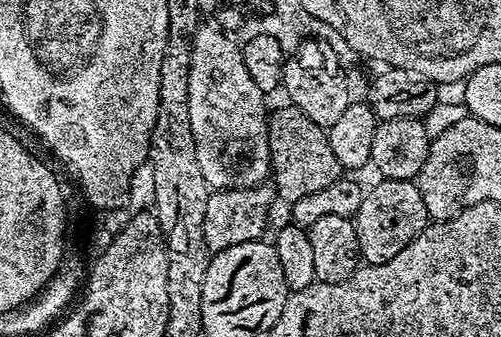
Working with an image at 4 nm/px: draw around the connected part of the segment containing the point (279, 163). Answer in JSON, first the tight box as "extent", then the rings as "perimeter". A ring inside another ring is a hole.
{"extent":[268,104,342,204],"perimeter":[[[291,104],[283,105],[284,106],[278,107],[277,110],[275,107],[268,116],[268,139],[270,140],[270,156],[272,157],[272,161],[270,163],[270,178],[274,183],[275,197],[279,199],[279,201],[281,198],[285,204],[291,204],[293,202],[297,202],[298,200],[302,200],[302,196],[310,196],[310,192],[322,192],[322,188],[330,188],[330,184],[334,184],[341,178],[342,167],[338,164],[338,156],[334,156],[334,148],[330,148],[330,140],[328,139],[327,129],[323,126],[319,126],[318,124],[314,124],[314,120],[310,120],[310,116],[303,114],[297,106],[293,106]]]}

